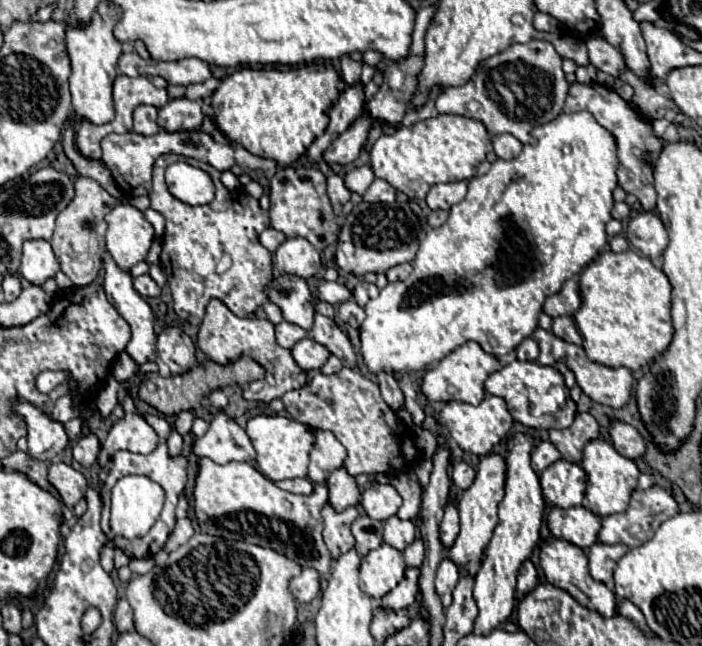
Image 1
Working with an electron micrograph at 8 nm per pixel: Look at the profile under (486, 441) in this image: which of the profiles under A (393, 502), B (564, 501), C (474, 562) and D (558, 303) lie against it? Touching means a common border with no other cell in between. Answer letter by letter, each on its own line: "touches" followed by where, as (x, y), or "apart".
A: apart
B: apart
C: touches (485, 455)
D: apart

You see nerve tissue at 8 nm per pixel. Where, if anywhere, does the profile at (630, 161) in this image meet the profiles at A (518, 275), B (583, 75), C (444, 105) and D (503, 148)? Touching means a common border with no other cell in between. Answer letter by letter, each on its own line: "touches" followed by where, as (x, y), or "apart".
A: touches (607, 131)
B: touches (585, 84)
C: touches (565, 98)
D: apart

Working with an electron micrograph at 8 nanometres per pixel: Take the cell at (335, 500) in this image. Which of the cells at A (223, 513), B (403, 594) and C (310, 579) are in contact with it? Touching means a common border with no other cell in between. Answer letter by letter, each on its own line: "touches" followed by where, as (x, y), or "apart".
A: touches (328, 492)
B: apart
C: apart

